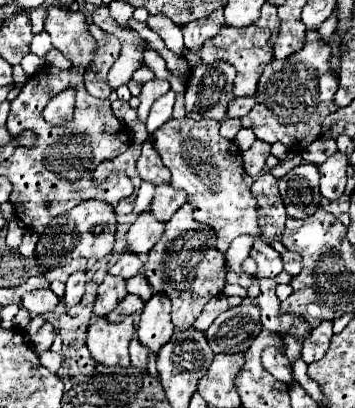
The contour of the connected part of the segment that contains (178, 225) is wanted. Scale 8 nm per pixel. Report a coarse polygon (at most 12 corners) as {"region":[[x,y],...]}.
{"region":[[185,203],[143,275],[171,299],[173,325],[221,295],[225,257]]}

